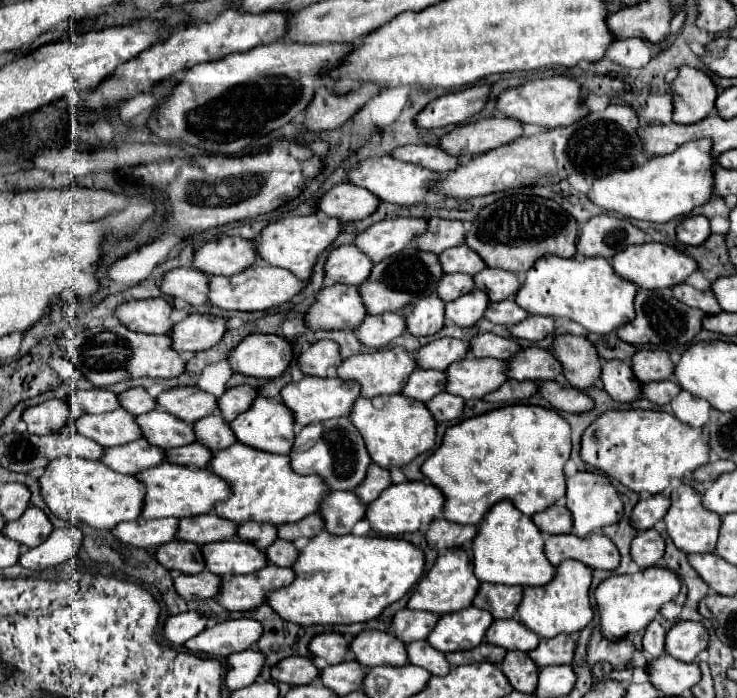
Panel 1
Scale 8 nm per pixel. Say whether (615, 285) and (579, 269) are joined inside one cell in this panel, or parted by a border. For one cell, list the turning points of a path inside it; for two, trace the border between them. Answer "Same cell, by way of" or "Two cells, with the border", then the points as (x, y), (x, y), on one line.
Same cell, by way of (597, 275)

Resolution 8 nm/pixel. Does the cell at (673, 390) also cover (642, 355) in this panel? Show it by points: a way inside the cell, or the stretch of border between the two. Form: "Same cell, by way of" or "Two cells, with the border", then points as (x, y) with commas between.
Two cells, with the border (642, 384), (648, 384), (649, 382), (658, 382), (673, 378)

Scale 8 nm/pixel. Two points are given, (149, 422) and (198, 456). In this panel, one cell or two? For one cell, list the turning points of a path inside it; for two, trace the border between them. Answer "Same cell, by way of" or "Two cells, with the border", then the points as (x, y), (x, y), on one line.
Two cells, with the border (166, 451), (170, 450), (171, 448), (187, 446), (187, 444), (192, 444), (196, 441)

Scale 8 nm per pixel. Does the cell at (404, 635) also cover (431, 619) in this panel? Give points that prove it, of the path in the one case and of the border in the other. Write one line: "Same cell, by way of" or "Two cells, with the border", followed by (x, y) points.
Same cell, by way of (418, 625)

